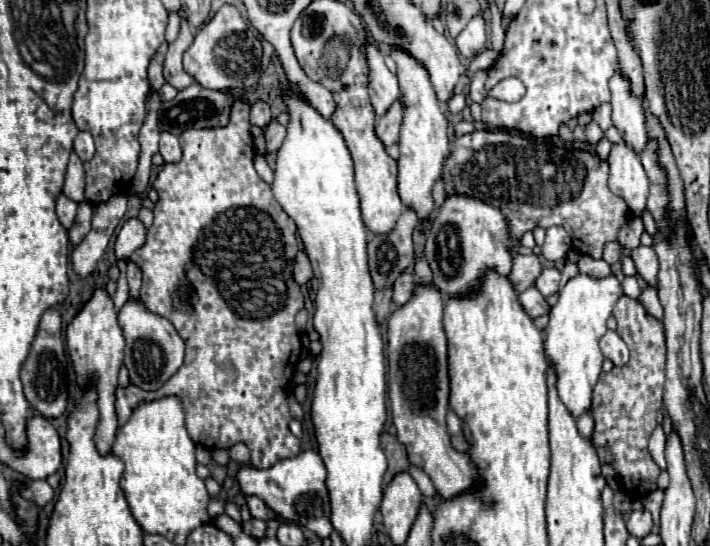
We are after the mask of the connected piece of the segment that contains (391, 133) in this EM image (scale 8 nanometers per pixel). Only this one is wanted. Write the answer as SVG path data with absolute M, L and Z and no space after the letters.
M396 102L384 116L378 118L376 122L376 136L382 140L382 144L388 148L398 142L400 134L400 124L402 124L402 104Z

